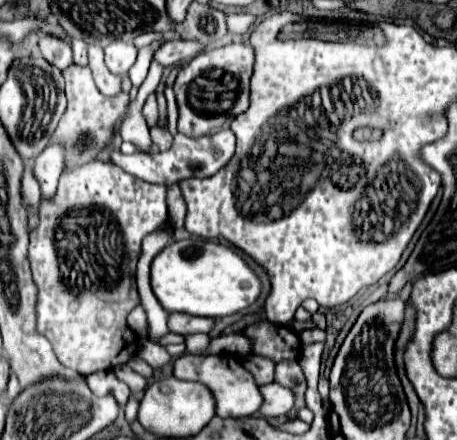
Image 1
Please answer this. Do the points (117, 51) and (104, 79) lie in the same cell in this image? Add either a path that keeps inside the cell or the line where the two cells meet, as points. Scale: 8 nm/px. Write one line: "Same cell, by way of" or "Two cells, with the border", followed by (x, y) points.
Two cells, with the border (103, 49), (105, 54), (105, 63), (108, 67), (108, 70), (110, 70), (110, 72), (113, 72), (116, 76), (121, 77)

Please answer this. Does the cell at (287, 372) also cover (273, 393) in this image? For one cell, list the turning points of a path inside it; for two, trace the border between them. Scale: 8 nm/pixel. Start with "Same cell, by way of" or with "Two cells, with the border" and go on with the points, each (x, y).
Two cells, with the border (274, 381), (285, 385), (286, 388), (292, 389), (294, 393), (295, 407), (286, 415)

